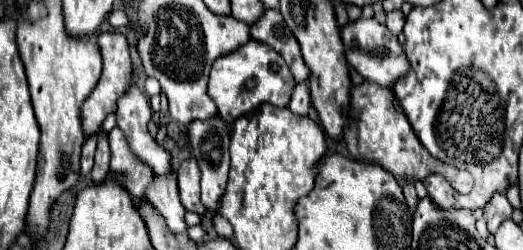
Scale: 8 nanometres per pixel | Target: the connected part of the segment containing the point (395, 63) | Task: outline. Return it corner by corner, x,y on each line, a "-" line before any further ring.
357,19
349,25
341,27
341,39
345,45
345,57
347,61
371,83
377,83
381,87
391,89
397,79
405,77
409,73
409,61
405,57
403,47
399,45
397,37
389,33
389,29
375,19

